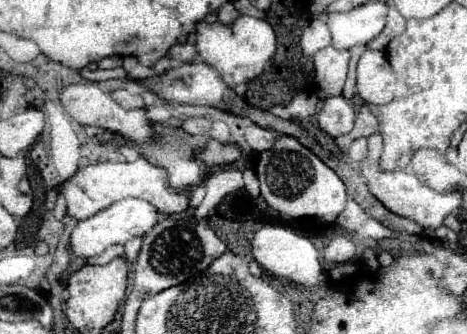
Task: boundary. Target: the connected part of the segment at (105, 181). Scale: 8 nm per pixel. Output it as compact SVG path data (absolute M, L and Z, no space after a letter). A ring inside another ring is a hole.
M140 157L132 163L130 161L120 161L120 163L98 161L98 163L86 165L76 175L64 179L56 189L66 199L68 215L74 217L76 221L92 217L100 213L102 209L110 207L114 201L128 199L128 197L142 197L144 201L154 205L154 209L158 209L158 213L162 215L178 215L190 207L190 195L182 189L170 187L170 183L166 181L166 169L148 161L146 157Z

